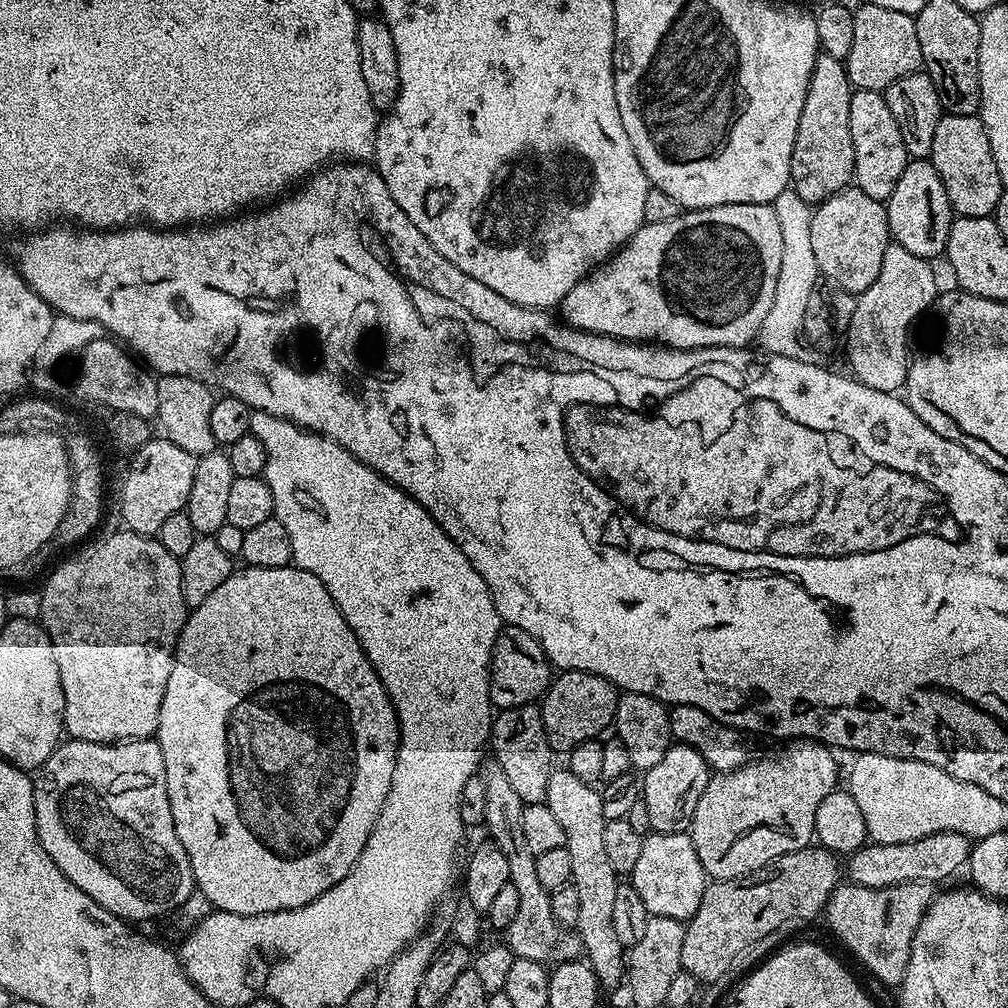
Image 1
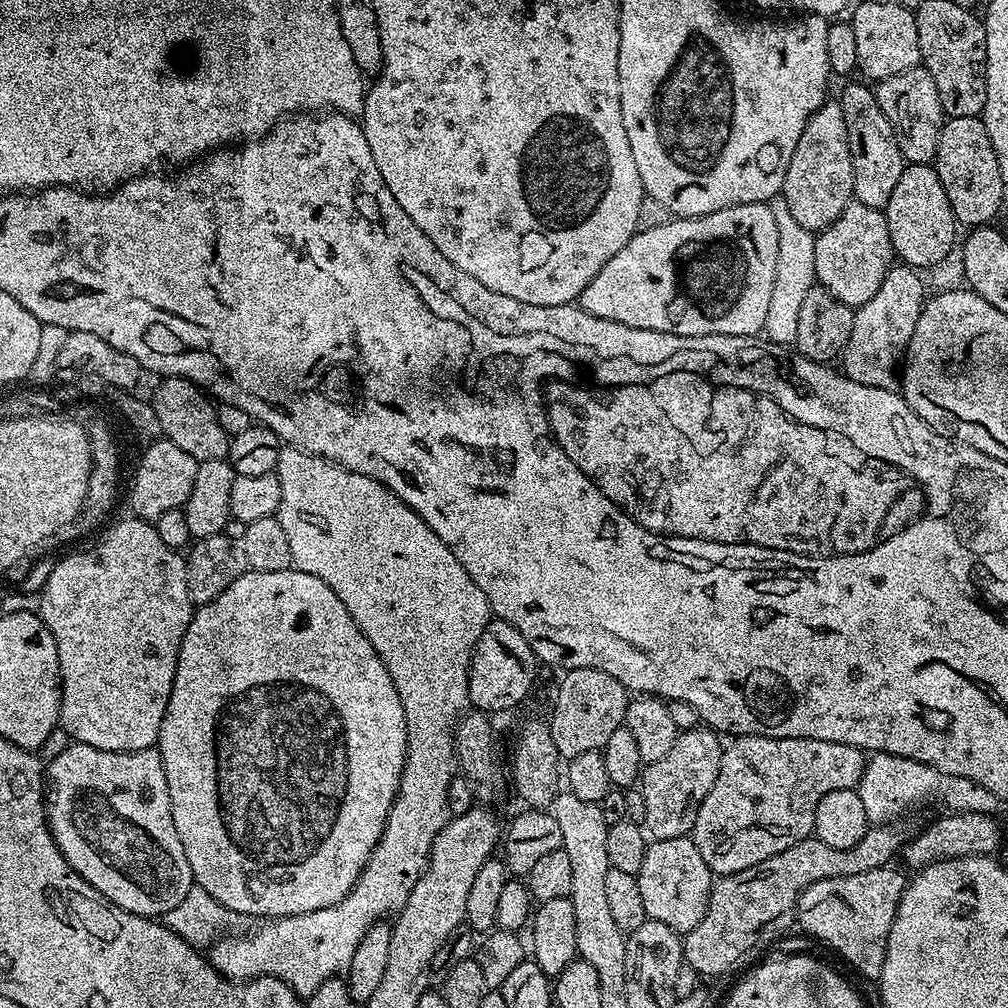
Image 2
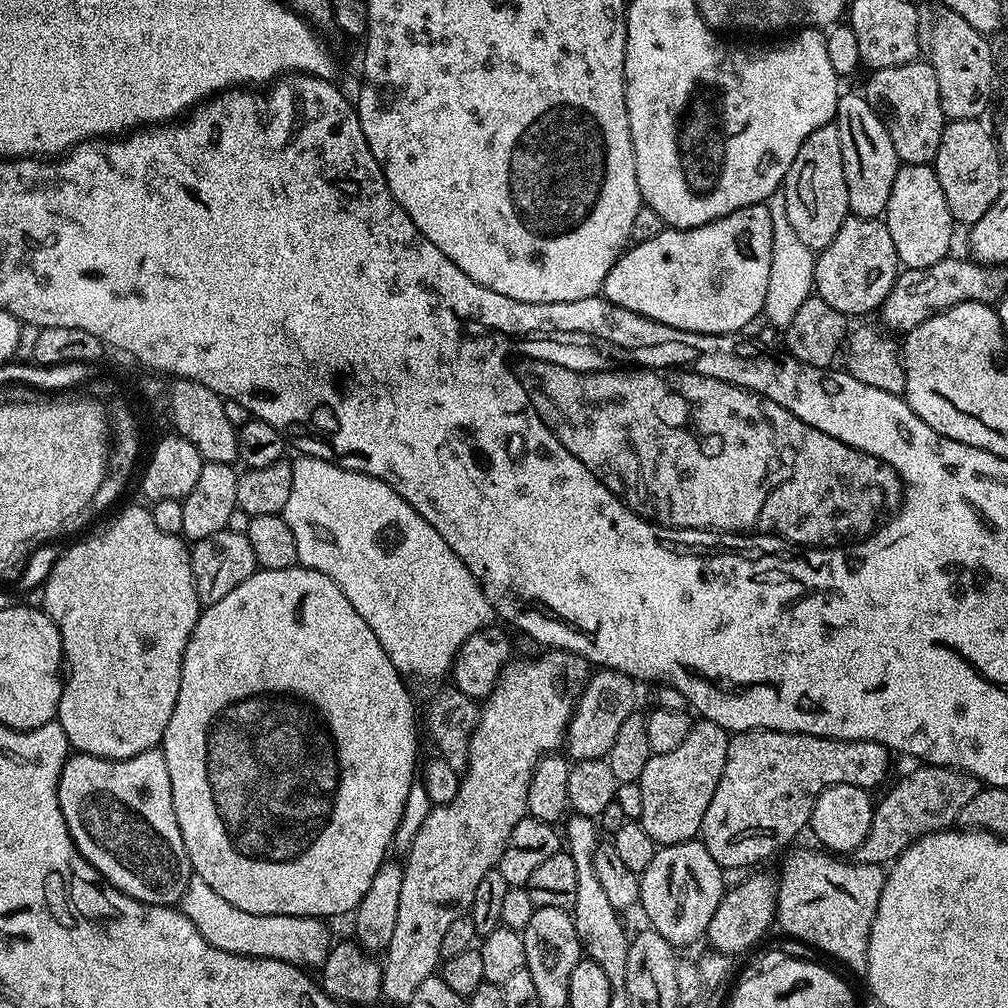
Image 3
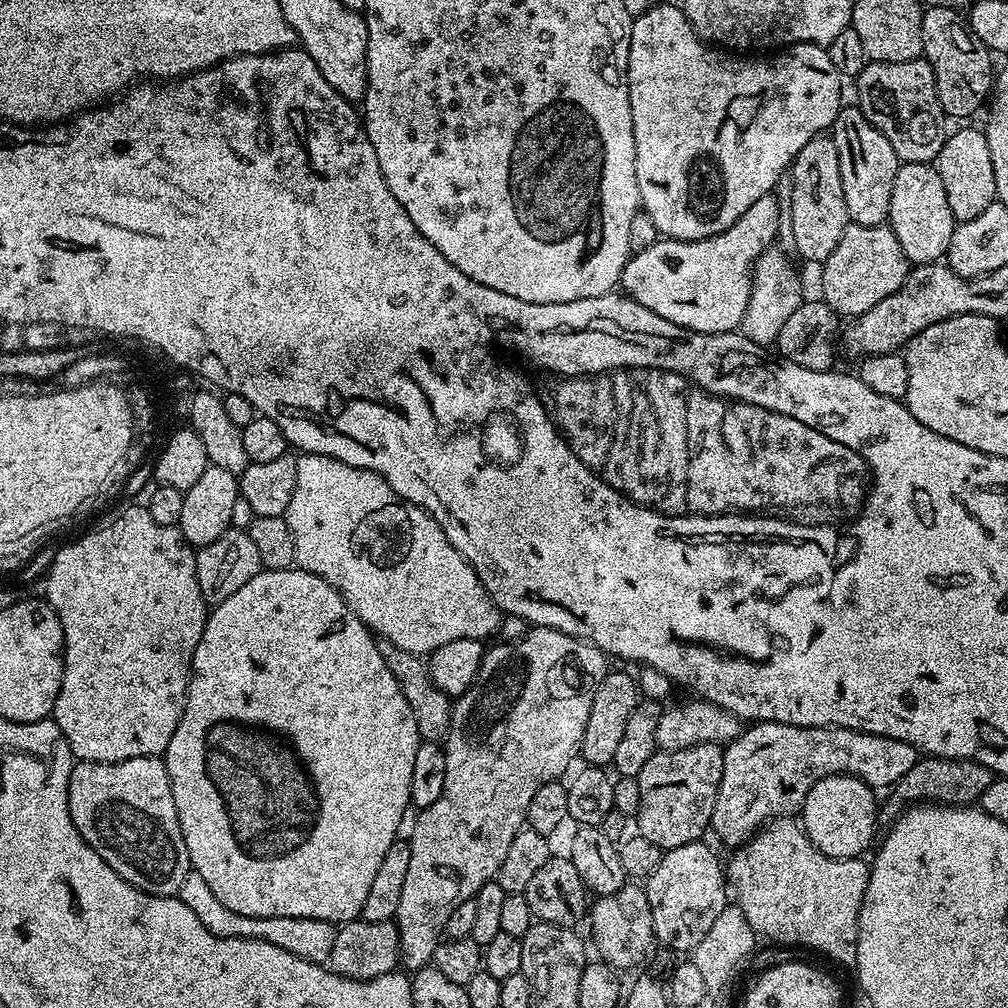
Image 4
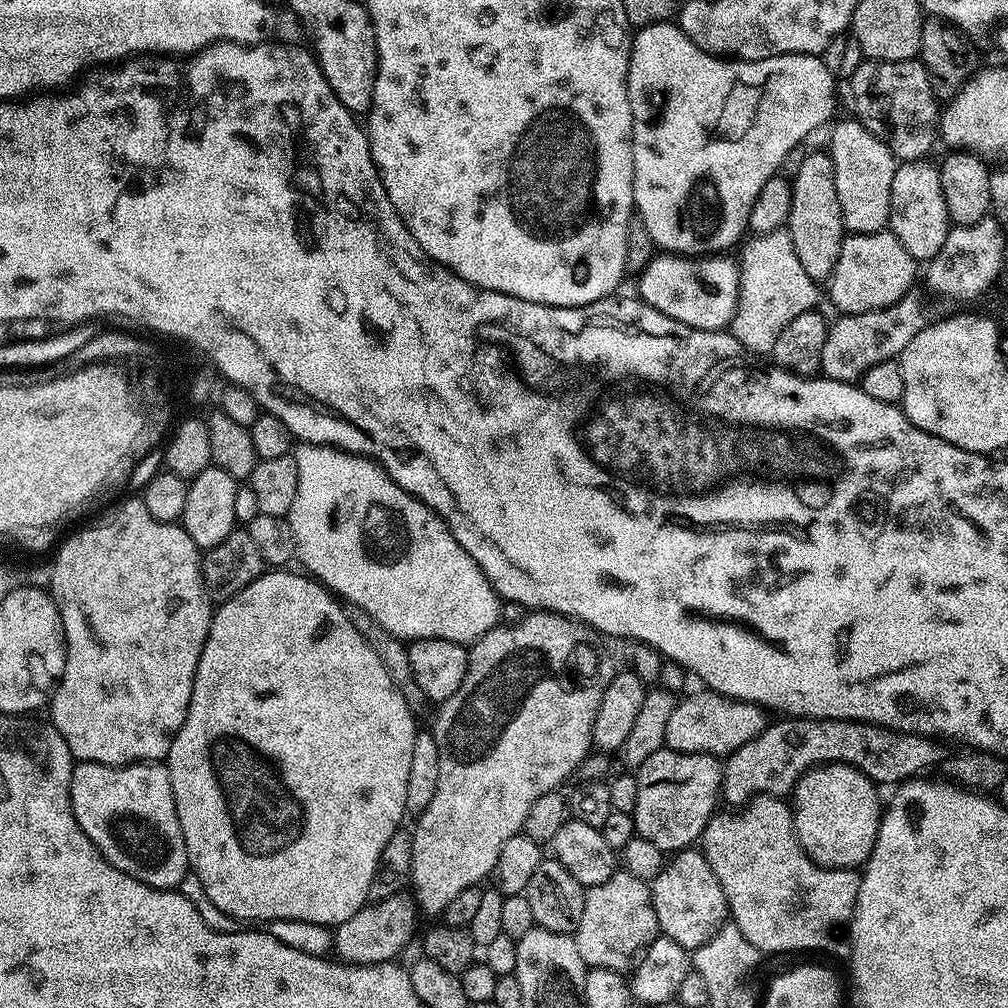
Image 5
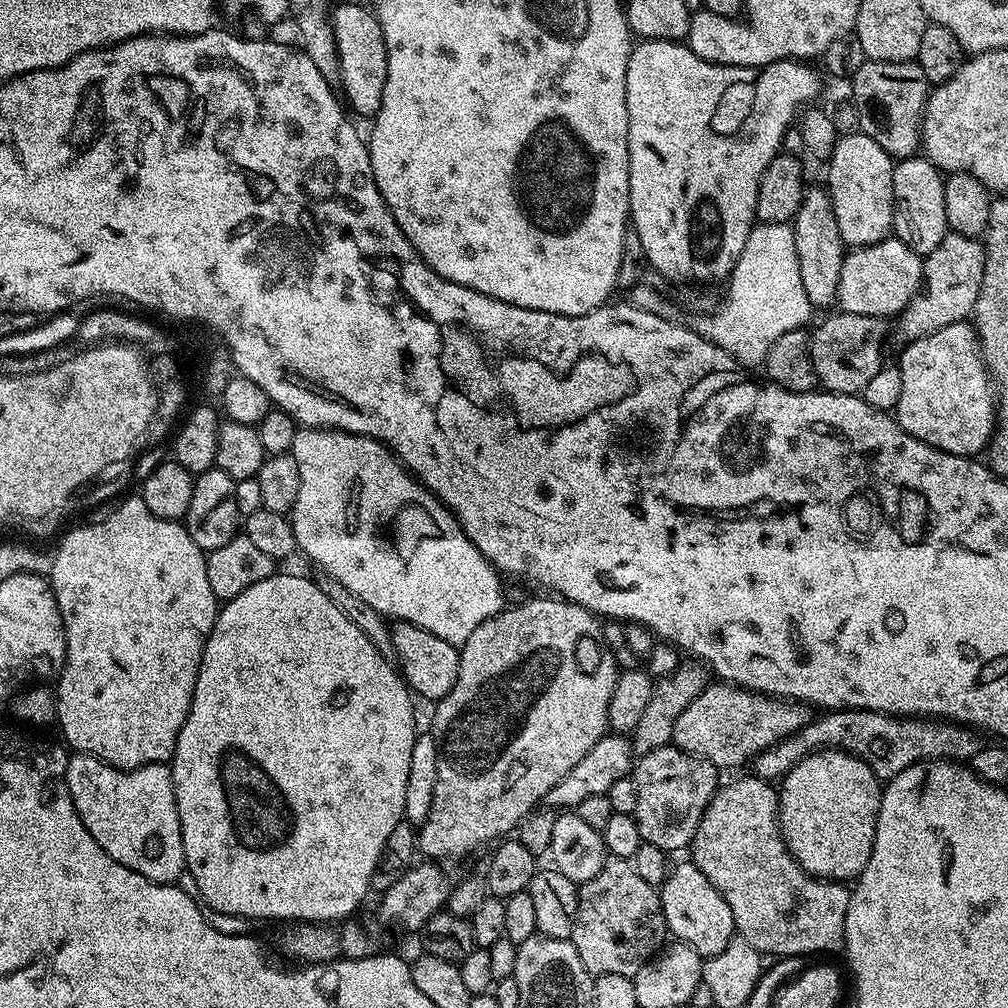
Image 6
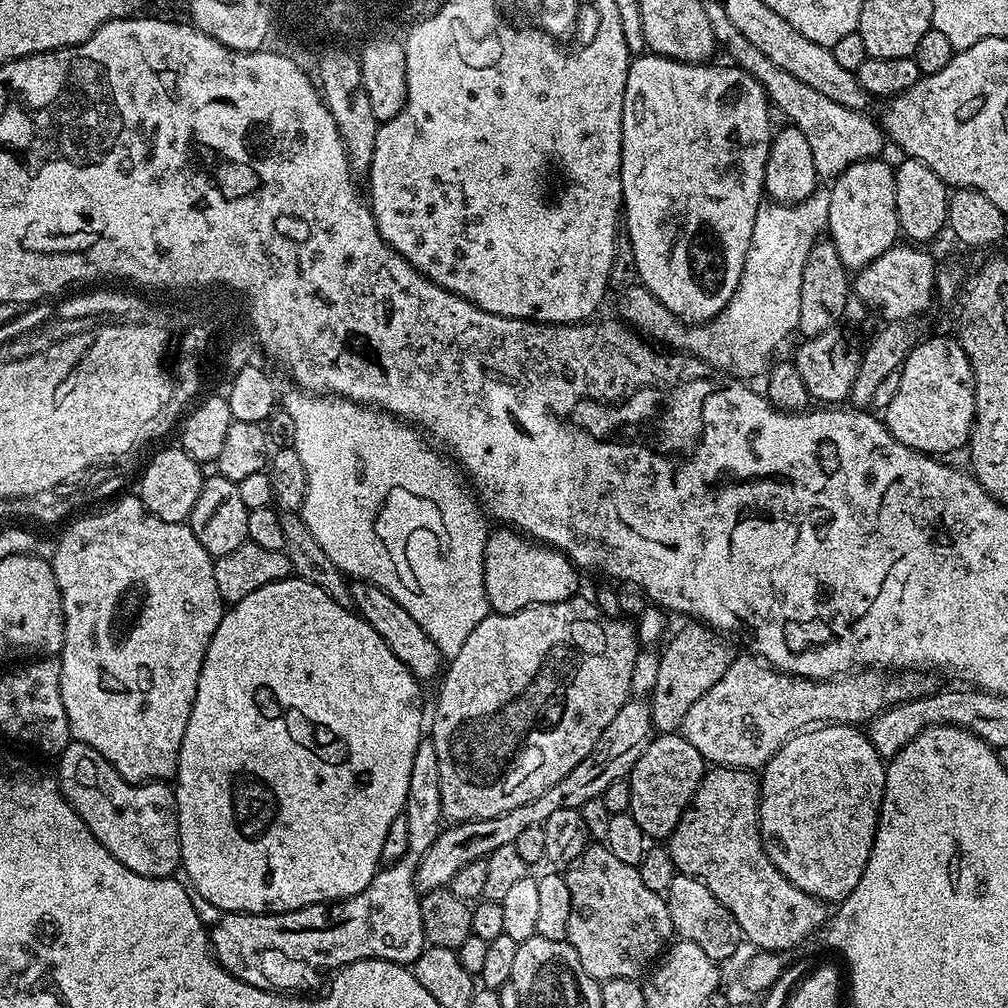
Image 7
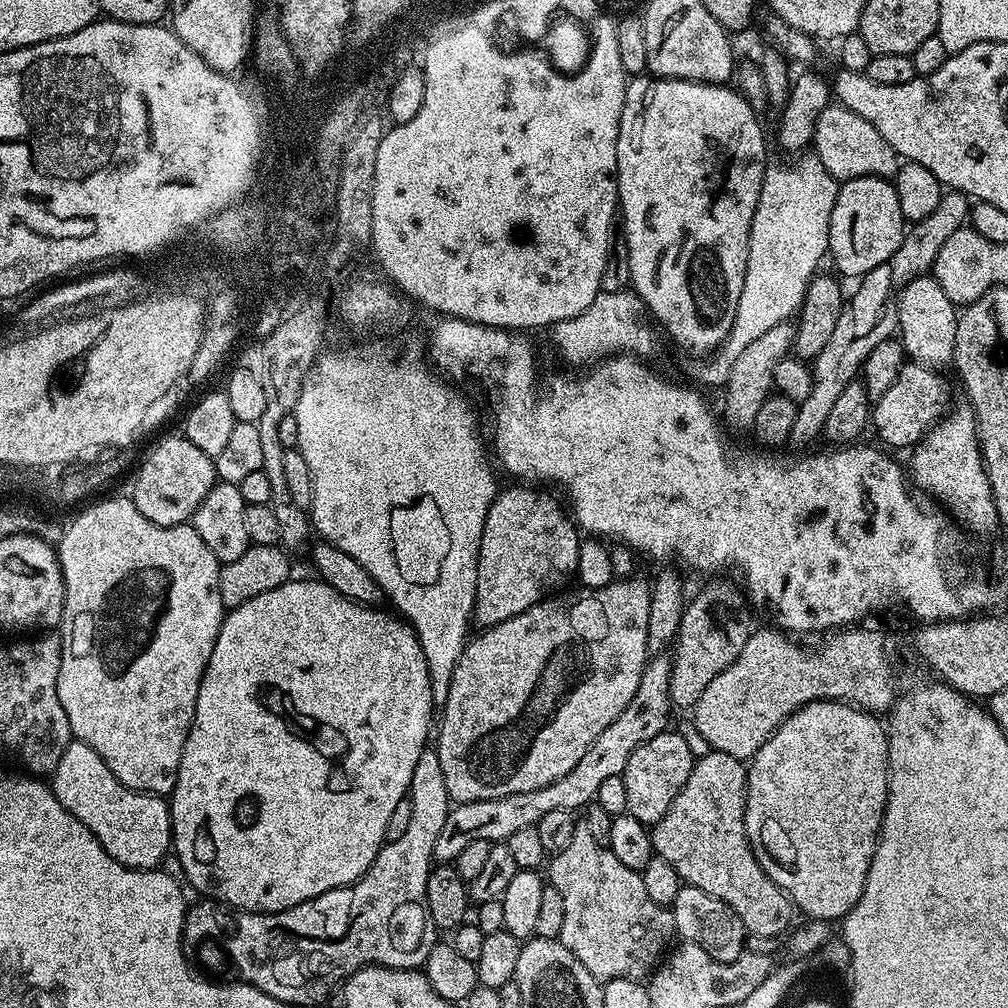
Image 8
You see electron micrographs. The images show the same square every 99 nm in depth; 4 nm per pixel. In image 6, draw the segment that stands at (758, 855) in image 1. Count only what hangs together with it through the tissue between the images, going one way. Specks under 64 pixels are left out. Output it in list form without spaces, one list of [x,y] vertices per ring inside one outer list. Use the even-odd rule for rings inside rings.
[[[845,708],[828,710],[817,718],[809,719],[802,730],[779,740],[765,752],[756,755],[751,761],[751,771],[760,780],[779,781],[802,758],[811,752],[821,752],[823,748],[839,748],[857,756],[882,782],[892,780],[906,766],[921,764],[923,760],[946,760],[949,762],[968,762],[982,747],[982,736],[977,729],[963,724],[954,724],[935,718],[909,718],[906,716],[887,716],[884,712],[871,712],[869,708]]]

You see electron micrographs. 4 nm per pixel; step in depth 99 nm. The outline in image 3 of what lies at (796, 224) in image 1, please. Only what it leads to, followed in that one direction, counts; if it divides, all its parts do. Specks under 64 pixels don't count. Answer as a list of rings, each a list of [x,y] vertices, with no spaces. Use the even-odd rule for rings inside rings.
[[[777,190],[766,201],[770,210],[770,226],[772,227],[772,257],[770,258],[770,286],[766,286],[766,302],[763,319],[768,319],[777,330],[783,330],[794,322],[794,314],[802,307],[802,302],[813,295],[816,279],[817,253],[810,246],[805,246],[798,234],[790,227],[790,218],[786,218],[786,198],[783,191]]]

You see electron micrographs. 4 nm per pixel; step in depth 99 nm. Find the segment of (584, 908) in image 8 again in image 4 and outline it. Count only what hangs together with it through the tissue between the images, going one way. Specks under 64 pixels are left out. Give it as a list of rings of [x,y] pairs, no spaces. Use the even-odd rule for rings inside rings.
[[[626,882],[617,892],[599,897],[591,905],[592,940],[596,943],[596,952],[601,961],[617,970],[632,968],[644,960],[648,947],[654,944],[650,902],[648,893],[636,882]],[[597,903],[597,904],[596,904]],[[596,904],[596,905],[595,905]]]

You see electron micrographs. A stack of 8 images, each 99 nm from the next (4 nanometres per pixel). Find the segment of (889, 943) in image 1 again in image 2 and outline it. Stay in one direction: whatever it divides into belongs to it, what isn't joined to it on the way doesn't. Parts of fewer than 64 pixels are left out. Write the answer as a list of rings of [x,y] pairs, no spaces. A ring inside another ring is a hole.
[[[885,866],[866,870],[866,874],[854,874],[846,878],[826,878],[822,882],[814,882],[800,895],[796,903],[795,923],[801,924],[814,939],[821,940],[826,947],[833,948],[850,967],[857,968],[872,982],[879,981],[882,974],[890,926],[894,922],[900,905],[900,896],[906,887],[906,876],[895,872],[894,869],[895,867]]]

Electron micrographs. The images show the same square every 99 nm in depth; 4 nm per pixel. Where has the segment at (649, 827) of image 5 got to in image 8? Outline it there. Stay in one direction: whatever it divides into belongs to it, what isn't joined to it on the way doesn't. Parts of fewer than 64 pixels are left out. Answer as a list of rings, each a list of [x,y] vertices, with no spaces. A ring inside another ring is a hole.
[[[665,730],[650,742],[642,742],[634,754],[630,754],[630,762],[626,762],[623,770],[623,778],[626,782],[626,806],[627,815],[638,818],[638,822],[646,825],[657,824],[670,810],[670,802],[678,798],[678,790],[686,786],[686,778],[690,778],[690,770],[694,763],[692,748],[688,740],[680,732]]]

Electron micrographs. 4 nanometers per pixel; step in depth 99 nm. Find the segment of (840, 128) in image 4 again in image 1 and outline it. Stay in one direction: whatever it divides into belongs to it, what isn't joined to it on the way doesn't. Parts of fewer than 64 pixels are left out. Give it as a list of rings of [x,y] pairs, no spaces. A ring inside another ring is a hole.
[[[861,88],[853,91],[850,98],[850,138],[854,142],[855,187],[870,194],[870,198],[888,201],[890,194],[894,194],[894,186],[898,186],[898,178],[902,178],[902,170],[906,170],[910,157],[902,142],[902,130],[898,130],[898,122],[894,122],[894,114],[890,114],[890,106],[883,92]]]

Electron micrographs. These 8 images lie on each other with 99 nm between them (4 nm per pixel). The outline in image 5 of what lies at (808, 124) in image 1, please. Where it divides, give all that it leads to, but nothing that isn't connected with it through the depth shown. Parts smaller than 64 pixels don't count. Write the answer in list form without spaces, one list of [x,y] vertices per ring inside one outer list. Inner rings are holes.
[[[827,151],[812,152],[796,168],[796,177],[791,177],[792,201],[786,230],[794,242],[794,254],[798,254],[798,262],[802,262],[802,270],[810,274],[817,282],[827,281],[834,270],[834,262],[838,262],[838,254],[842,250],[842,242],[846,229],[842,222],[842,206],[838,202],[838,186],[834,186],[834,162]]]

